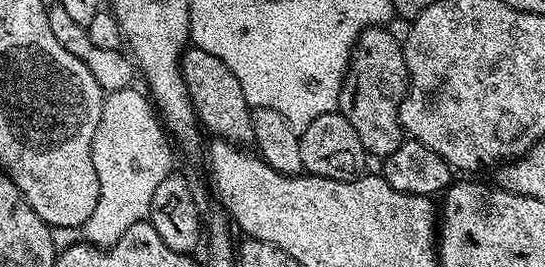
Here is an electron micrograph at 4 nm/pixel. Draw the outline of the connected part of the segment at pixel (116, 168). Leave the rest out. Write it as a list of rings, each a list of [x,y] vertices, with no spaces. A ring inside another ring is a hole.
[[[128,86],[109,92],[103,98],[100,125],[96,125],[96,137],[92,137],[92,161],[100,181],[100,197],[96,209],[92,209],[92,217],[82,223],[80,231],[76,227],[53,228],[55,248],[79,242],[78,234],[82,234],[81,238],[91,247],[105,249],[120,241],[132,225],[149,216],[156,185],[175,170],[171,140],[153,102],[134,90],[133,86]]]

